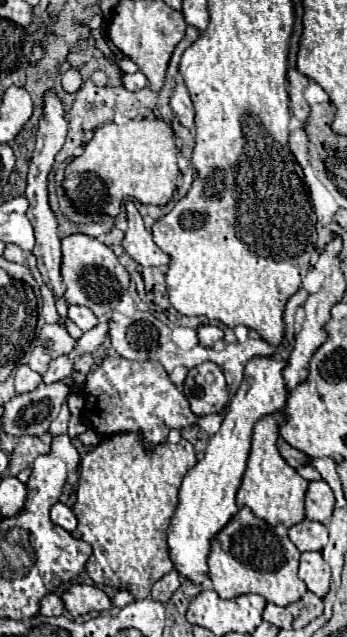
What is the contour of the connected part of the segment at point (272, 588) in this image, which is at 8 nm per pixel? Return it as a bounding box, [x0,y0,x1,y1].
[208,506,306,606]

